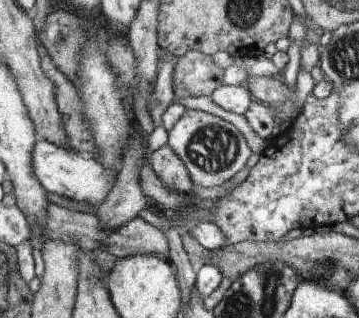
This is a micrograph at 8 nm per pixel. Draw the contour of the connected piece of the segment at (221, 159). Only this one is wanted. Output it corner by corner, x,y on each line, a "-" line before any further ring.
186,109
181,118
168,132
168,147
174,149
190,172
193,185
217,188
229,181
250,162
251,149
241,131
211,113

